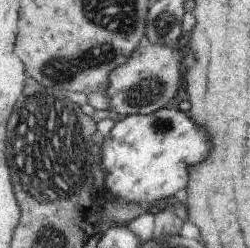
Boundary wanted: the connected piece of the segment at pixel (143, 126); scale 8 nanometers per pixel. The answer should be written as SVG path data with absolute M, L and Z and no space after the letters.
M161 108L154 110L149 114L134 114L123 117L121 120L115 122L109 133L106 134L101 143L101 170L104 172L103 177L103 193L107 192L111 198L116 198L117 202L133 202L138 204L141 207L149 207L157 200L161 200L161 198L169 198L169 196L173 196L175 192L179 192L179 190L183 190L185 188L185 184L187 184L187 170L185 168L189 168L191 164L197 164L197 162L201 162L205 156L207 156L207 150L209 150L209 144L207 144L207 132L203 132L199 126L195 126L183 112L177 112L175 108Z

